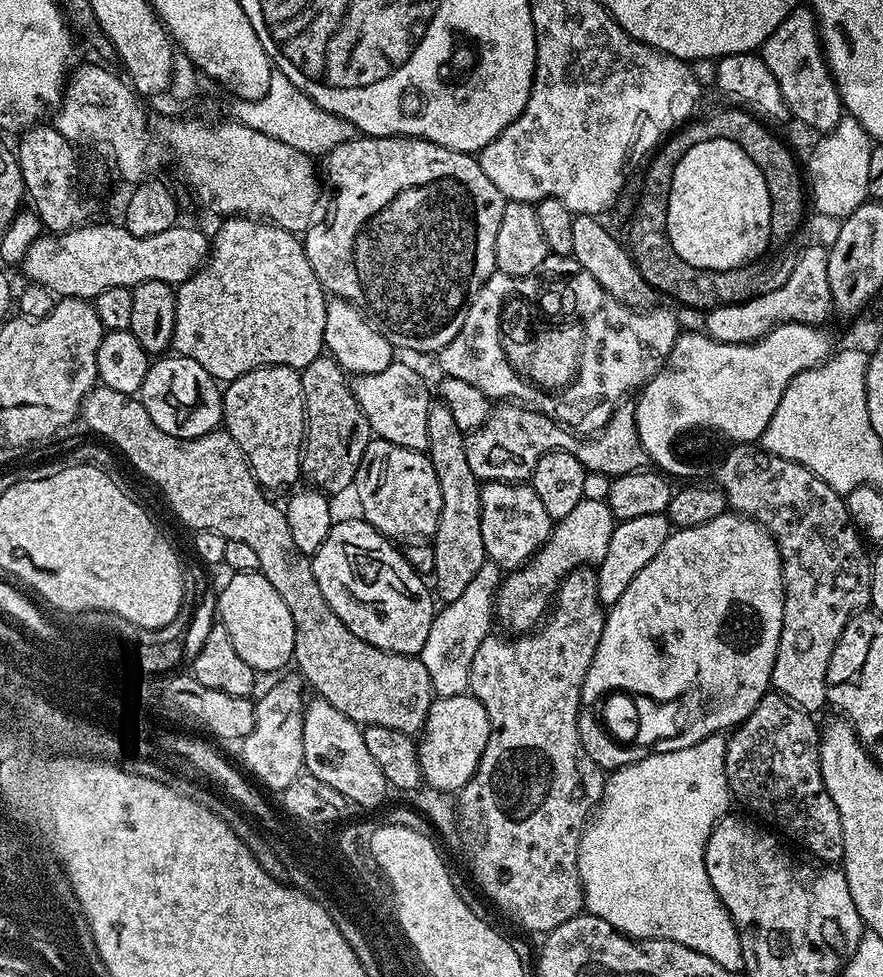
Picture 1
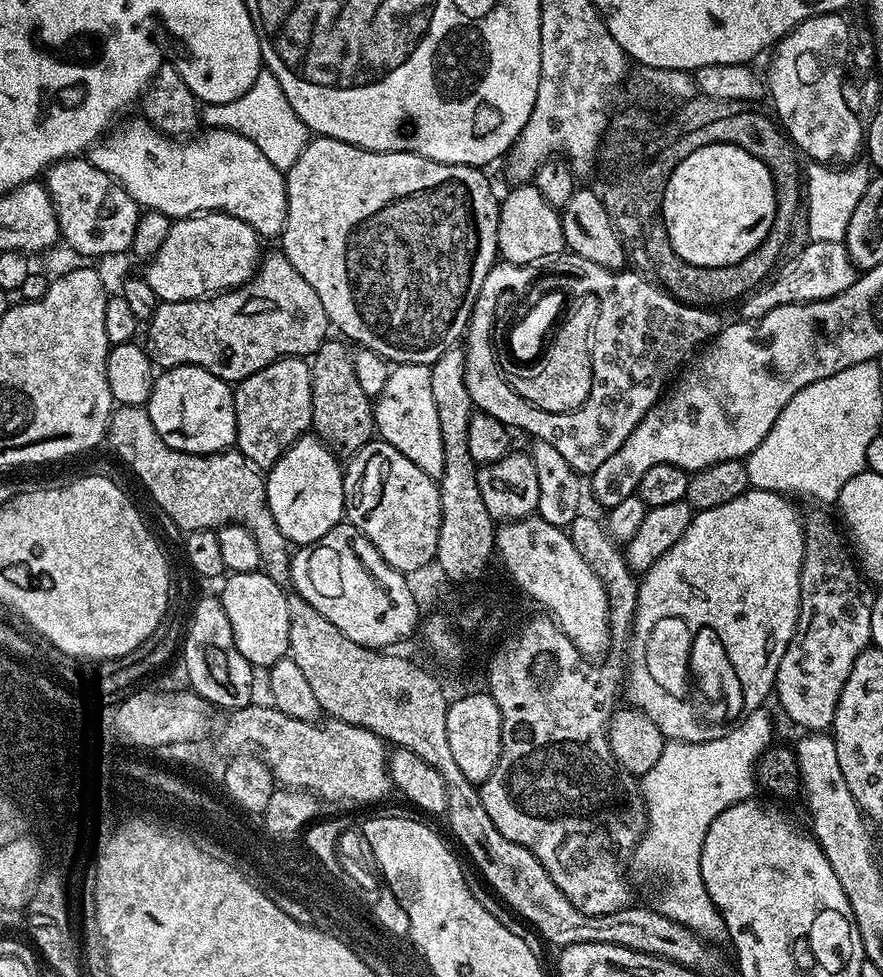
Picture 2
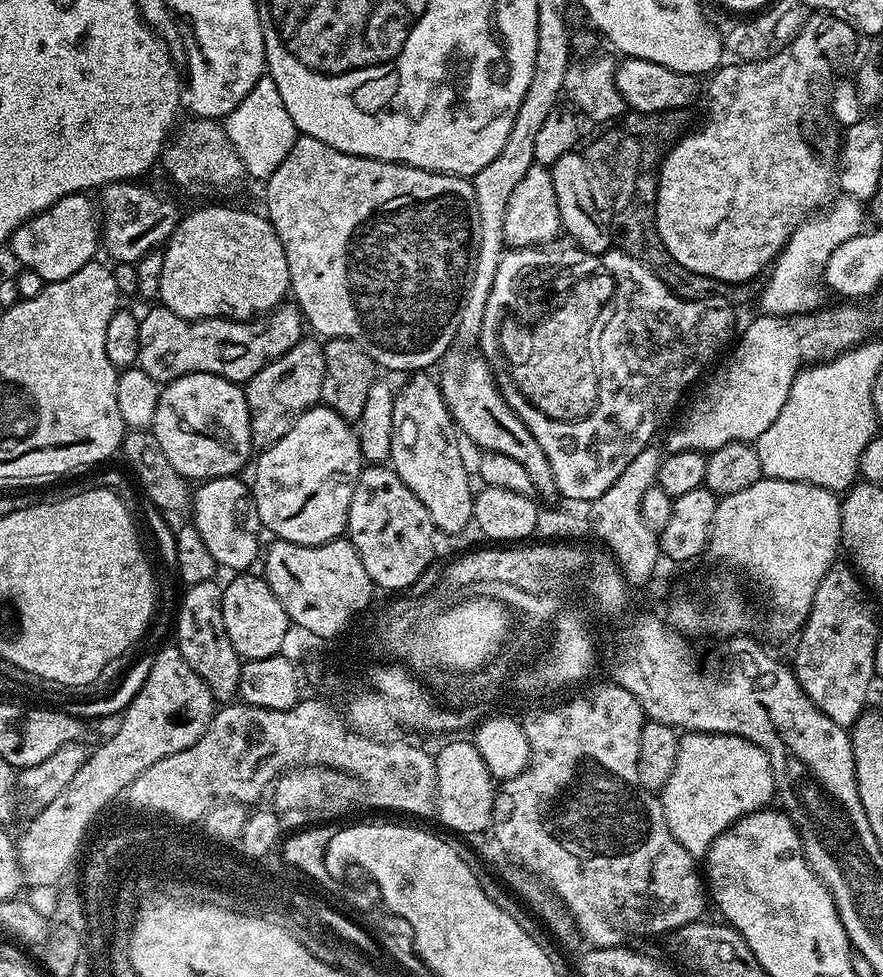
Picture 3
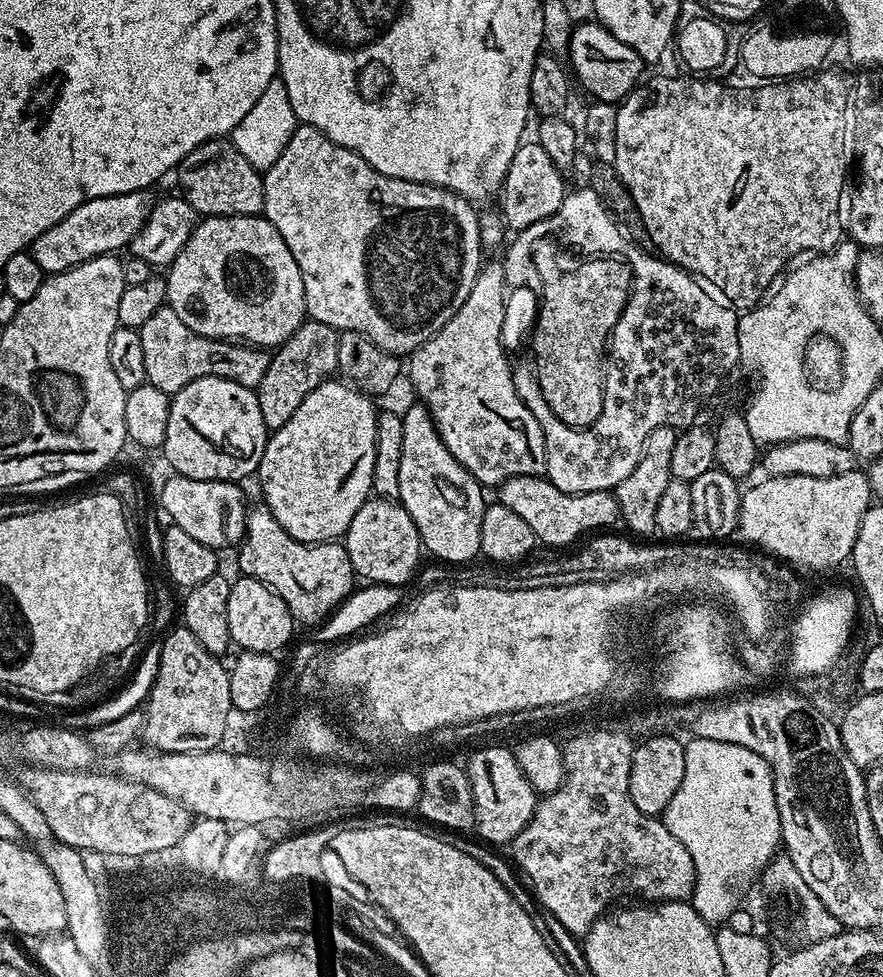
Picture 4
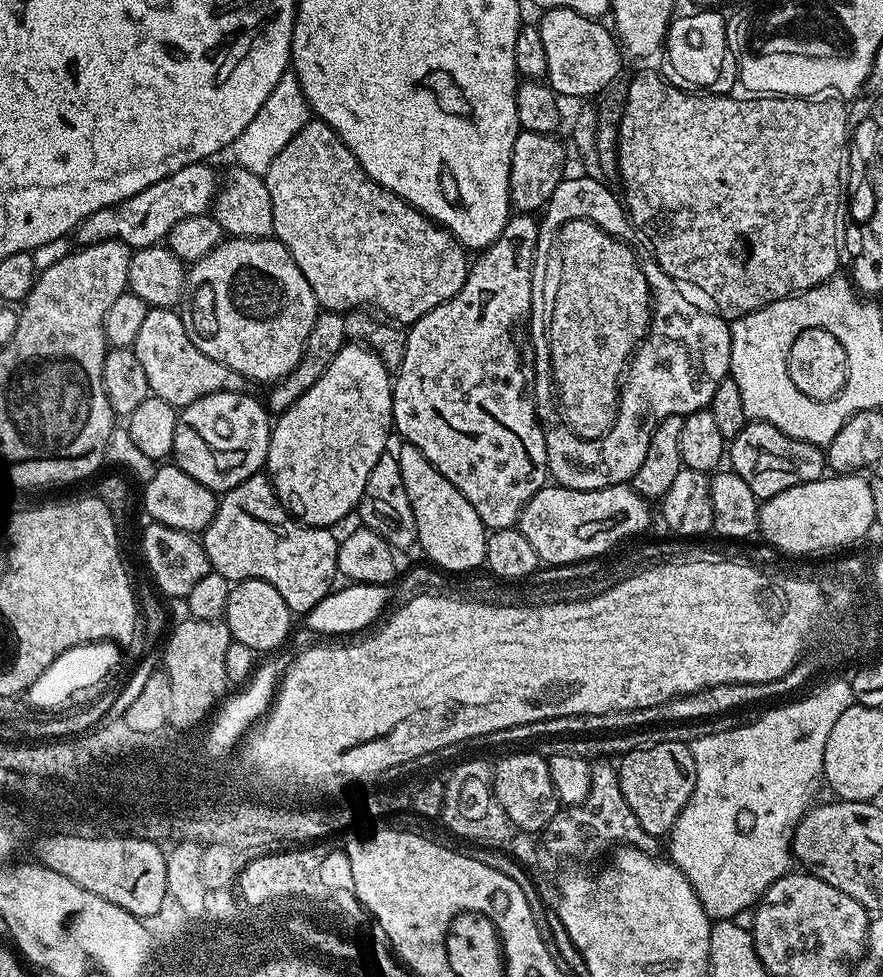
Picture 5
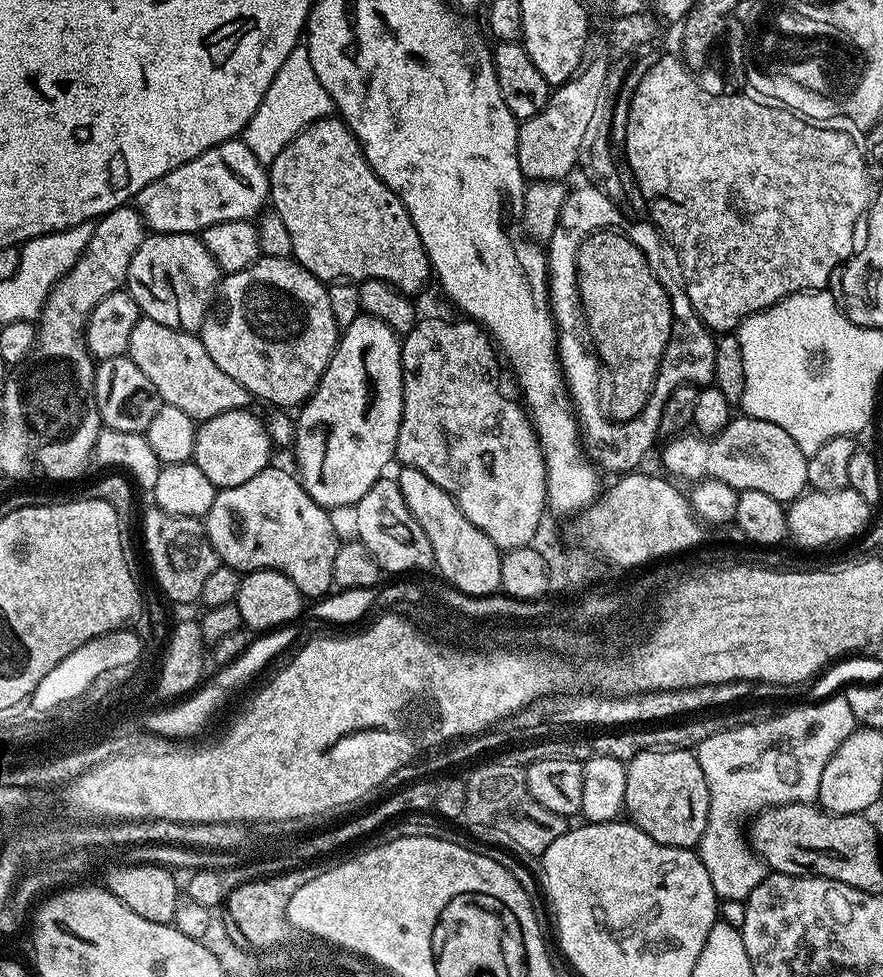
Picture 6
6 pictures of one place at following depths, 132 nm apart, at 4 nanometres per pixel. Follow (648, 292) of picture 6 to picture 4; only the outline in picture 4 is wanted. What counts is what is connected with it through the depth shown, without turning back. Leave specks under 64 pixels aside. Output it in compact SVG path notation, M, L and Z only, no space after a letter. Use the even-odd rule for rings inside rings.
M544 246L535 253L534 268L544 279L544 289L539 289L539 312L536 318L535 328L532 329L530 335L530 346L532 344L532 356L536 359L534 371L536 381L542 390L542 398L546 398L548 410L552 412L563 424L571 428L589 428L590 425L598 418L598 414L602 414L602 402L604 401L604 374L606 368L606 349L610 339L612 325L615 320L622 314L622 310L628 305L628 296L632 293L632 279L634 277L631 268L620 258L588 258L585 264L576 264L573 268L564 268L560 272L560 260L556 257L557 250L552 246Z

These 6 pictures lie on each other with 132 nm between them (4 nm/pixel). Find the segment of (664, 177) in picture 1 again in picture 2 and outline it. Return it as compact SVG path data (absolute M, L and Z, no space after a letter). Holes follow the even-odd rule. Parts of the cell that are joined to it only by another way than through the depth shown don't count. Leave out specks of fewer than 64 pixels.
M653 225L645 233L643 259L648 259L652 263L652 272L657 276L659 287L679 300L681 304L691 304L697 308L715 309L715 304L732 304L743 301L749 294L757 291L773 275L772 260L776 260L776 252L780 252L780 232L776 236L769 233L762 243L746 258L734 262L730 266L721 268L707 268L706 266L694 266L686 262L686 258L678 258L674 246L670 246L668 232L663 225Z

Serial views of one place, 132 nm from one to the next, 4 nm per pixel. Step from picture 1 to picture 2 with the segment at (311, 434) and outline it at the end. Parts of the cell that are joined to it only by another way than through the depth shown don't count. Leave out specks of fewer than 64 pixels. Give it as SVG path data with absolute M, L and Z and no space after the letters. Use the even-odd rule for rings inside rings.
M329 338L310 357L312 369L311 431L323 440L337 458L351 458L373 439L376 413L370 397L362 390L354 375L353 349L343 339ZM336 339L336 340L335 340ZM348 347L348 348L347 348Z

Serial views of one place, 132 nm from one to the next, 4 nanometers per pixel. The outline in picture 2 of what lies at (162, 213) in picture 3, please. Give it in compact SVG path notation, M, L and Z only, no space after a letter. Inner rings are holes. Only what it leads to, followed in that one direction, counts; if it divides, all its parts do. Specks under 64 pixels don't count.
M91 159L59 160L46 173L46 187L54 202L63 243L68 243L78 255L116 256L131 249L142 209L117 180L102 174Z

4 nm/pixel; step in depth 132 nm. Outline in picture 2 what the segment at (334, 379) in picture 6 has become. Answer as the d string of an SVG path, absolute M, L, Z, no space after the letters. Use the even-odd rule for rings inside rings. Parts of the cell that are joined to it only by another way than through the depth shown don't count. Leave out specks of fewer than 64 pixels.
M315 434L299 436L278 458L274 467L267 469L266 498L278 530L293 545L313 544L333 526L345 519L344 468L341 461Z

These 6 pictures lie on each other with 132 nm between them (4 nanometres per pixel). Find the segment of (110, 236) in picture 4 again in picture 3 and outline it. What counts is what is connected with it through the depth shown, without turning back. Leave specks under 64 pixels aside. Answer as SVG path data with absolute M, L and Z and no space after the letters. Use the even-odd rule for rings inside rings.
M75 192L66 198L58 198L54 206L50 206L44 212L39 212L34 218L30 218L18 230L14 230L10 241L10 249L16 255L18 265L25 269L34 271L41 276L45 282L70 278L70 274L78 274L82 266L93 263L97 259L96 251L102 248L102 212L95 199L91 195Z

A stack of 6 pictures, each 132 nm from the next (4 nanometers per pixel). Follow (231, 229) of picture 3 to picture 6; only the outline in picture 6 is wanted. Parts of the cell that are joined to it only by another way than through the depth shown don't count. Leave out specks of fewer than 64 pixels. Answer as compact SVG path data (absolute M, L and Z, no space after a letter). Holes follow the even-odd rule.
M261 255L255 264L246 270L229 272L221 279L214 303L204 317L204 325L198 333L206 346L206 354L234 382L242 382L257 401L269 400L280 410L292 410L312 397L326 366L336 349L341 329L334 322L334 310L330 310L330 298L325 281L310 270L296 263L295 259L283 256Z

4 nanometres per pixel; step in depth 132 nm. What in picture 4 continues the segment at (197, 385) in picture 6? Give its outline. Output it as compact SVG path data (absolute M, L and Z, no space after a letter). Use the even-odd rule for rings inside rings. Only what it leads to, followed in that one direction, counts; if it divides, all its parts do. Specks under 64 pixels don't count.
M167 306L154 310L154 315L138 331L146 357L146 381L169 394L207 376L233 380L254 390L268 369L270 356L267 351L243 342L215 340L194 334L194 330L190 330L190 326L186 326L186 322L182 322L178 314Z

